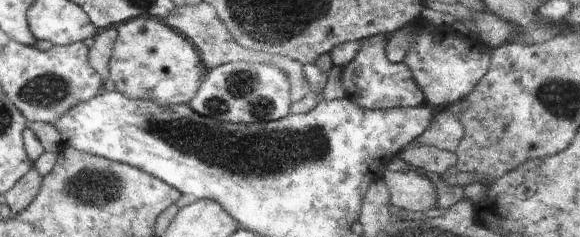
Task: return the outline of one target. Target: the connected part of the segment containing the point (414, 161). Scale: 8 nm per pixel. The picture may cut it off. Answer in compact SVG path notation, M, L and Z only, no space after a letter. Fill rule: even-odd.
M410 146L408 150L404 150L400 154L396 154L404 162L407 162L412 169L418 170L419 172L432 172L432 174L447 174L447 170L452 168L457 162L457 156L455 152L448 150L438 150L434 146Z

